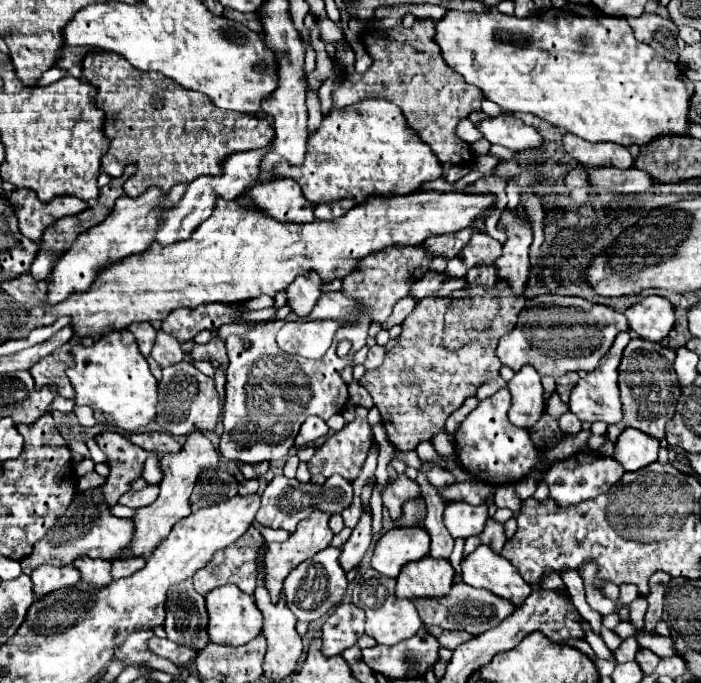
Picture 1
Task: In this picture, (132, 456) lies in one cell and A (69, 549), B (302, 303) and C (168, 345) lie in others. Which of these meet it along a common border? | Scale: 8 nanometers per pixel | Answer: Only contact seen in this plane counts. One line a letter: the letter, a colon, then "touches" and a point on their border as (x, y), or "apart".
A: touches (101, 500)
B: apart
C: apart

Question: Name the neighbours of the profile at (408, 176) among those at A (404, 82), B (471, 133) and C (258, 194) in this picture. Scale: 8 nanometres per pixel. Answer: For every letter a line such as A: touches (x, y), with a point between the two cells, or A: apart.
A: touches (404, 119)
B: apart
C: touches (299, 186)

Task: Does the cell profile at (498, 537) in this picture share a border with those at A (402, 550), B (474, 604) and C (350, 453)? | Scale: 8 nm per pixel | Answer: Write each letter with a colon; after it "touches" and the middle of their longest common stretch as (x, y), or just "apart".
A: apart
B: apart
C: apart

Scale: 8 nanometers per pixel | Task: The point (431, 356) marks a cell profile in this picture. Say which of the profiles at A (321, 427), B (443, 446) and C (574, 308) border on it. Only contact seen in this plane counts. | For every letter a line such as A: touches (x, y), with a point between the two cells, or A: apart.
A: apart
B: touches (436, 432)
C: touches (496, 354)

